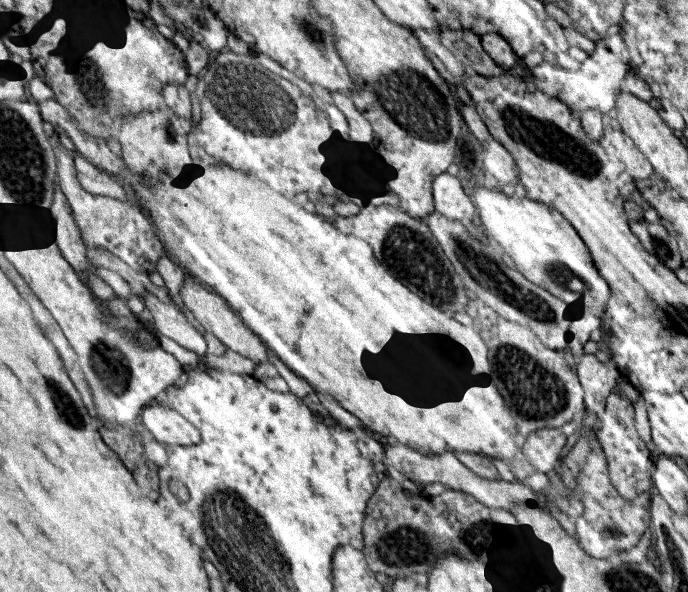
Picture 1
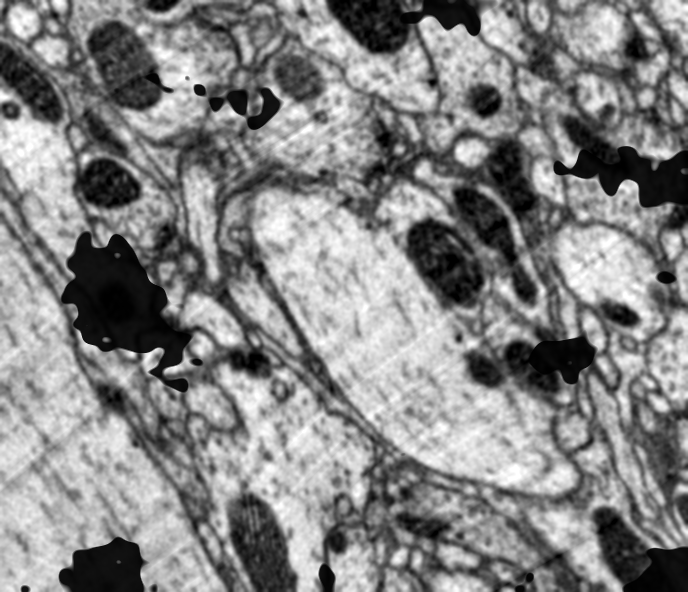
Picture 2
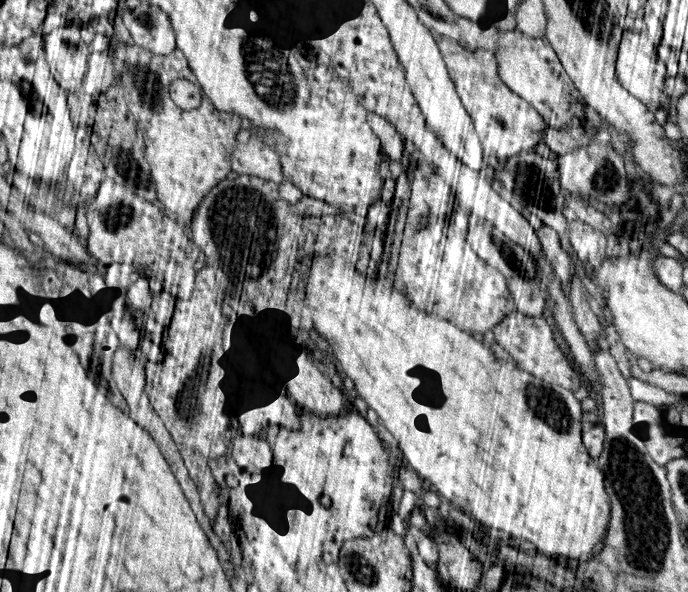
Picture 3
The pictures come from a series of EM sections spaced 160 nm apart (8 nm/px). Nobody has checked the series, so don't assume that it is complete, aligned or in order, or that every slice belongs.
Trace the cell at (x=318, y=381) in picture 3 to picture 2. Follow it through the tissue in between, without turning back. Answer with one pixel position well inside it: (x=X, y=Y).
(x=256, y=305)

